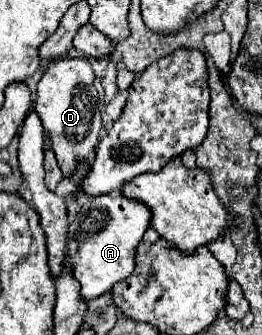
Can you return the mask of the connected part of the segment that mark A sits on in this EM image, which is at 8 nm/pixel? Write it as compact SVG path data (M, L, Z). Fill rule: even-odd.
M98 195L88 209L80 207L76 219L68 225L68 263L80 283L84 299L100 297L110 291L114 283L126 279L134 269L136 247L140 245L146 229L150 227L152 211L136 199L120 195Z

